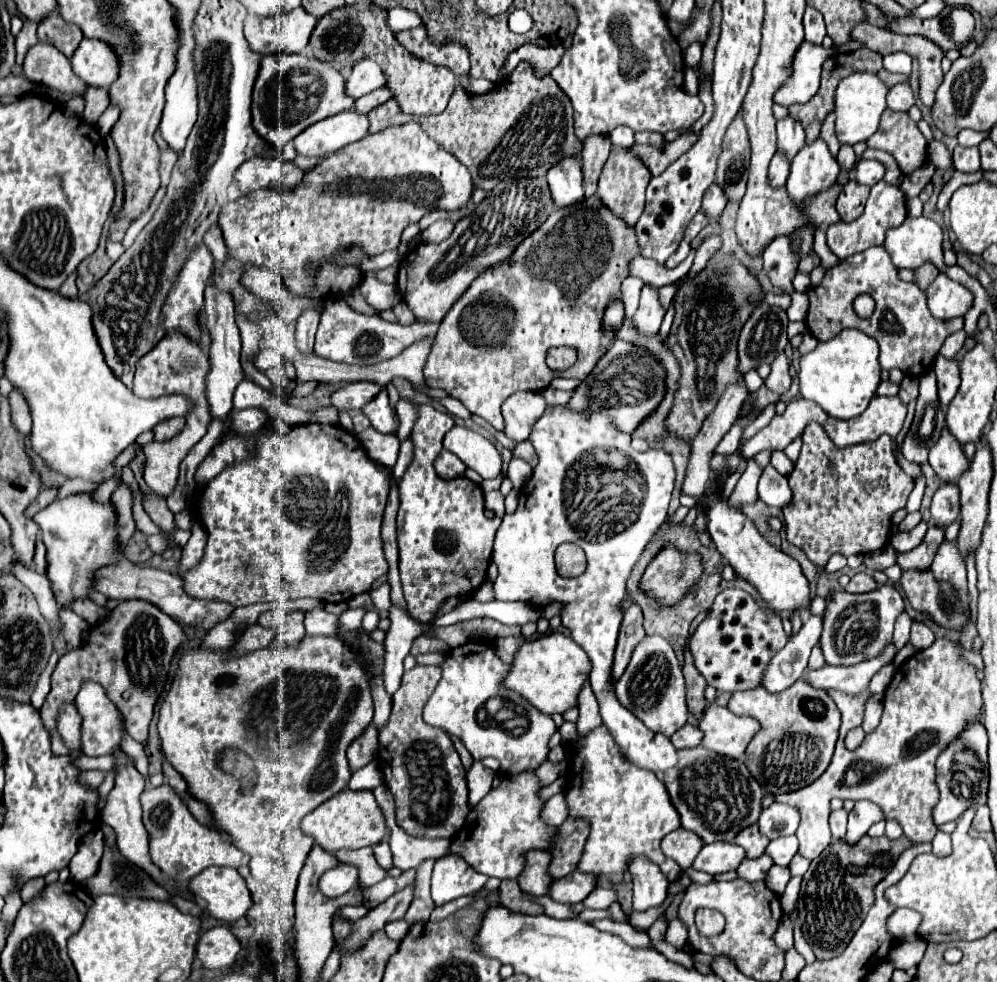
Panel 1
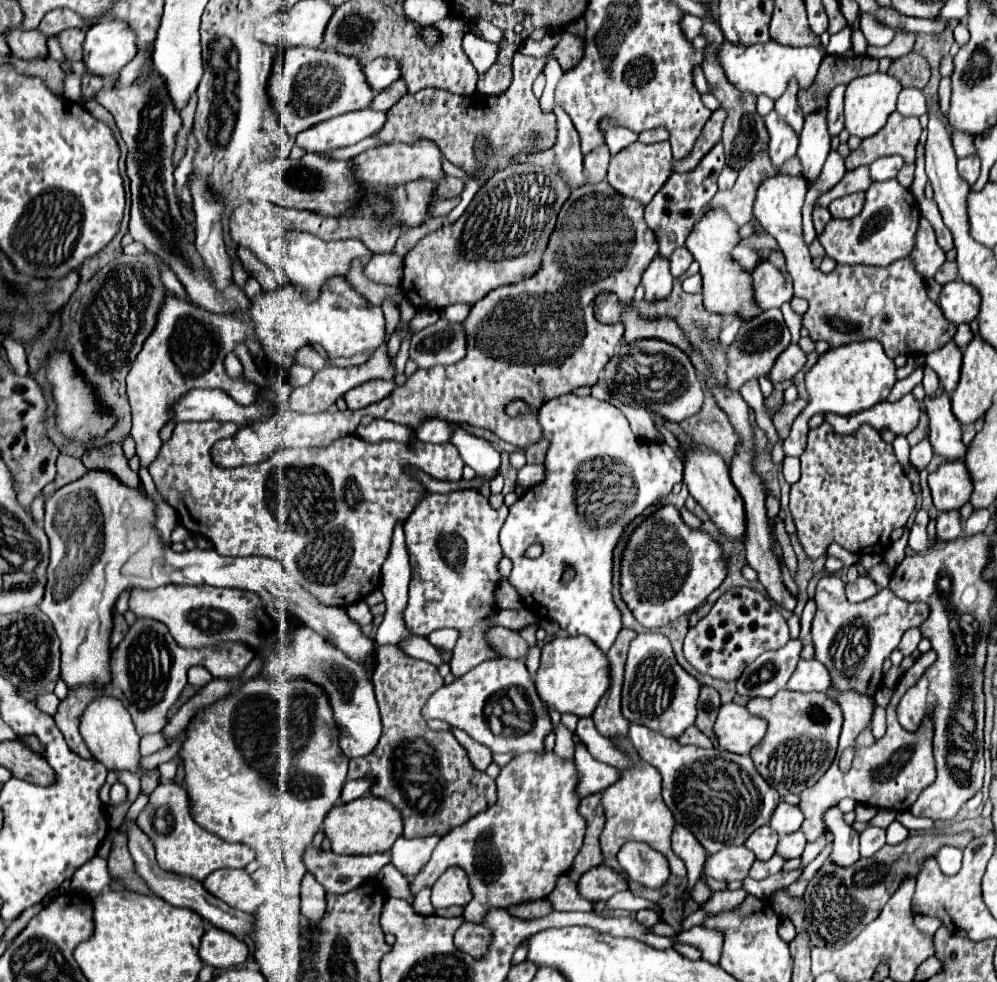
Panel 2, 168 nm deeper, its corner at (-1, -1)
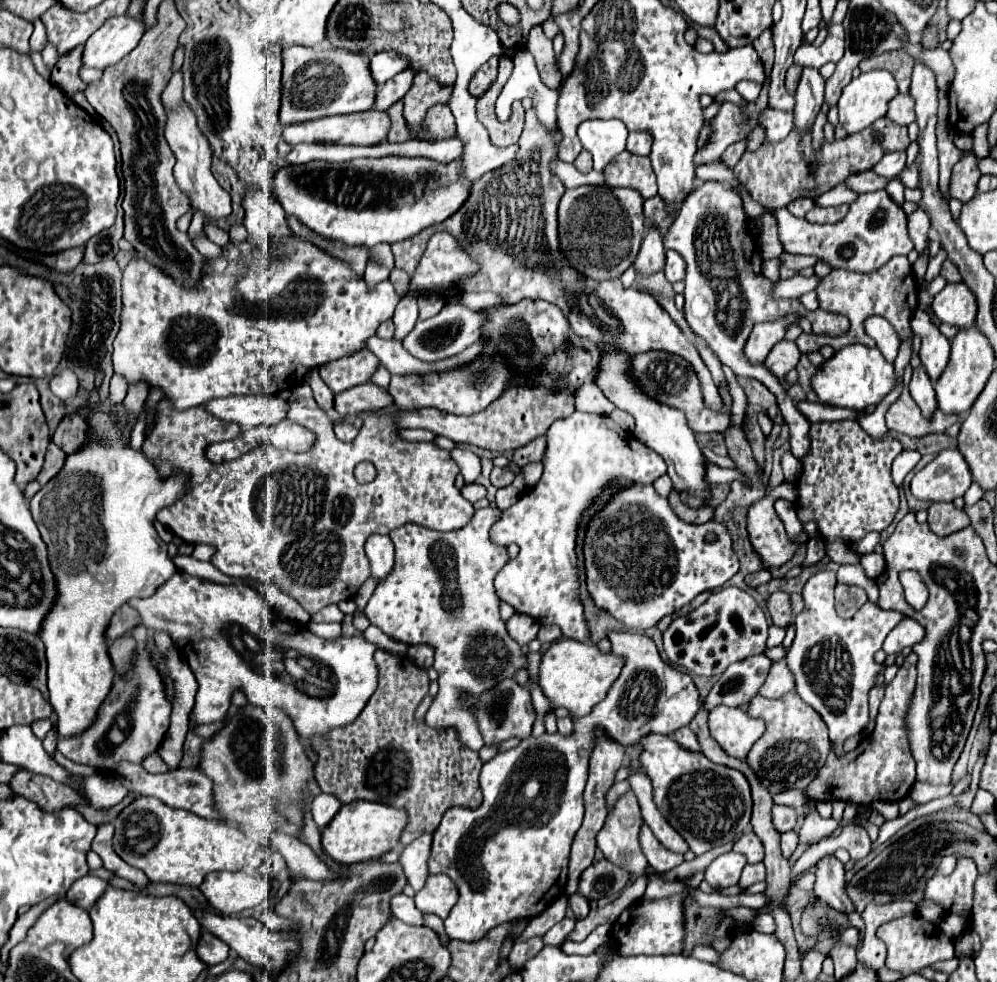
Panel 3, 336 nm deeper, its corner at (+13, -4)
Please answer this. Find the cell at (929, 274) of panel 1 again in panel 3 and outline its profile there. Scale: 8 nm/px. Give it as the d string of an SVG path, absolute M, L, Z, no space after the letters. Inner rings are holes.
M945 260L945 262L943 262L939 276L943 276L947 282L959 282L959 280L961 280L959 270L957 270L957 268L955 268L955 264L951 264L949 260Z

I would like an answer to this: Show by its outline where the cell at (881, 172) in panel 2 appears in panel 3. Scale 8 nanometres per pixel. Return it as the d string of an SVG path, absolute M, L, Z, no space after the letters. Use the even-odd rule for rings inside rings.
M893 152L893 154L887 154L883 160L879 160L879 164L873 166L873 172L885 178L893 178L901 174L903 168L905 168L905 152Z

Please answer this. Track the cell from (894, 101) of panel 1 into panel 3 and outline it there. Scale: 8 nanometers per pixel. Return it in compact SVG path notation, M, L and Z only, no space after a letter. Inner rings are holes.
M897 94L891 102L889 102L889 112L887 118L901 124L901 126L909 126L915 120L915 110L913 110L913 98L909 94Z

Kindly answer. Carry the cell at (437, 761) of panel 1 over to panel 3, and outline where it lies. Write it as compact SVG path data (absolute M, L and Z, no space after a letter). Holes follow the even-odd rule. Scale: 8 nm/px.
M383 650L375 652L375 662L379 670L379 684L367 706L359 714L359 718L343 728L335 728L323 740L313 740L313 746L319 754L315 778L321 792L329 792L337 796L343 804L353 800L371 800L381 802L391 808L403 810L407 814L407 826L401 834L401 844L413 842L417 836L425 832L435 832L443 814L453 806L479 808L483 794L479 788L479 772L481 760L479 754L461 746L455 730L433 730L425 722L415 720L415 708L423 700L429 690L429 676L423 668L415 666L405 656L395 656Z

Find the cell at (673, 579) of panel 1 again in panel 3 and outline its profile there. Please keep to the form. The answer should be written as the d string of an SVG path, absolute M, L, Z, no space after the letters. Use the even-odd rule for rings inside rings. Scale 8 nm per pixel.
M641 484L623 488L605 506L605 510L589 522L583 552L587 568L587 588L595 604L607 610L611 616L619 616L619 622L623 622L627 630L647 630L657 626L663 616L681 610L701 592L723 586L739 570L739 560L731 550L731 536L723 524L685 524L673 514L667 498L661 498L653 490L653 486ZM709 534L715 534L713 542L707 542Z

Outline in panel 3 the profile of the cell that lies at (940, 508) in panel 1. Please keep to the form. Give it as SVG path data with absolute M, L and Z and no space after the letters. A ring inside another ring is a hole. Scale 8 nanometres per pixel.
M943 450L911 480L911 492L923 502L953 502L971 486L971 472L959 450Z

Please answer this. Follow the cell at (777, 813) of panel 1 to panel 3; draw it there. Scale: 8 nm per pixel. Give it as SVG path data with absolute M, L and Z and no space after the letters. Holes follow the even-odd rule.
M773 806L773 826L777 832L789 832L795 828L797 822L797 810L791 806Z

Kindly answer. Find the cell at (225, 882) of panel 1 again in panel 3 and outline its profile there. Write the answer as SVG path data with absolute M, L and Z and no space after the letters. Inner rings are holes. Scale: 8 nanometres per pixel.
M243 870L211 872L205 876L199 890L221 914L237 914L261 904L269 894L269 882L265 884L265 880L249 876Z

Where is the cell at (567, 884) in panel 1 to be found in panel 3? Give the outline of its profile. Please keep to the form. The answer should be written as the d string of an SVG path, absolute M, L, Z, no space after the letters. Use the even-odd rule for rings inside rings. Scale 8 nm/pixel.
M609 860L591 864L579 880L579 894L587 900L599 900L603 896L619 894L629 882L629 872L623 872Z

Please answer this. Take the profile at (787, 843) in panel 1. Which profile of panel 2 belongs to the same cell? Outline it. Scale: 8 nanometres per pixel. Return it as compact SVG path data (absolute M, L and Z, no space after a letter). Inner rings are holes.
M795 831L791 835L785 835L779 845L777 845L777 855L781 855L783 859L793 859L793 857L801 857L803 849L805 849L805 835L801 831Z

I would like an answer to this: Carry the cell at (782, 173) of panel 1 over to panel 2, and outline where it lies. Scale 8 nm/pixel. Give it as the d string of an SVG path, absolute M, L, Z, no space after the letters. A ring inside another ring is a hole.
M775 109L769 115L765 115L765 123L767 123L767 129L769 129L769 137L771 137L769 155L771 155L775 165L783 165L783 161L787 157L793 157L797 153L799 137L785 123L785 119L775 113Z

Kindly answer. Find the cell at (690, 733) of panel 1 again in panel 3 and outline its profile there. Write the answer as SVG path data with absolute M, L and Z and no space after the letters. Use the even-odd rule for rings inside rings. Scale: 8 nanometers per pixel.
M681 728L681 730L677 730L675 734L673 734L673 738L681 744L681 746L685 746L685 748L689 748L689 750L693 750L693 752L697 752L699 750L699 742L697 742L697 738L695 738L695 734L691 732L691 728Z

